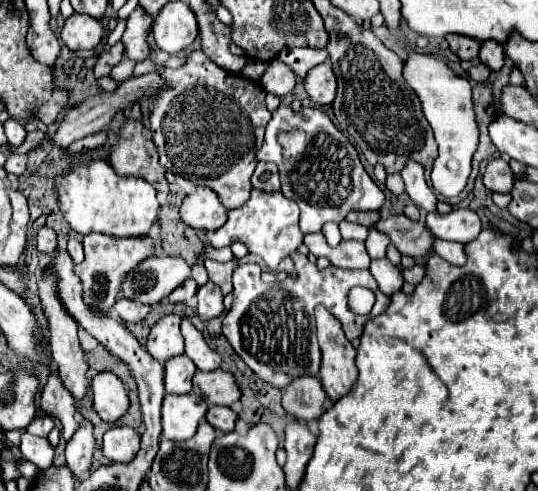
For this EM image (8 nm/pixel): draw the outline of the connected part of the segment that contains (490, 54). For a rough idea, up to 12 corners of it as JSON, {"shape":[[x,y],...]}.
{"shape":[[483,41],[479,59],[491,71],[499,71],[505,61],[503,45]]}

